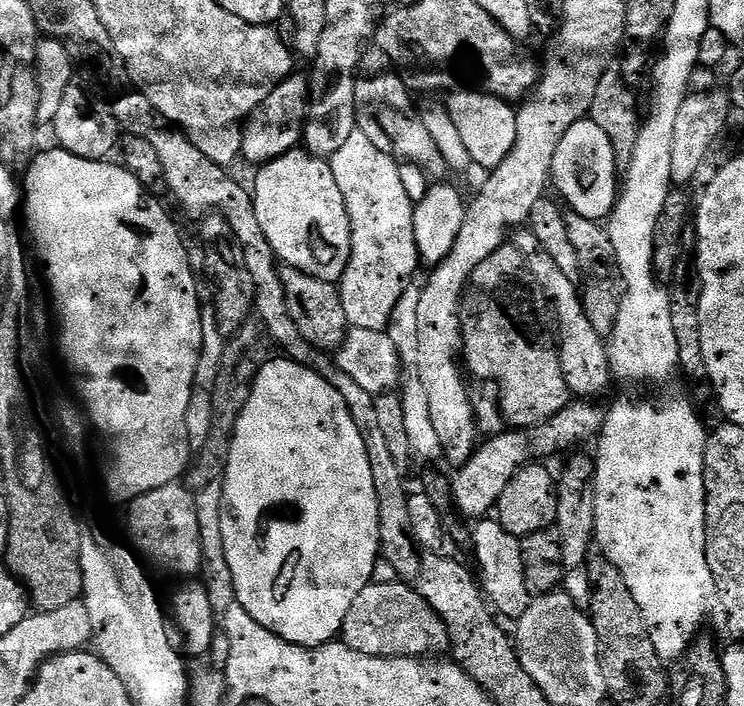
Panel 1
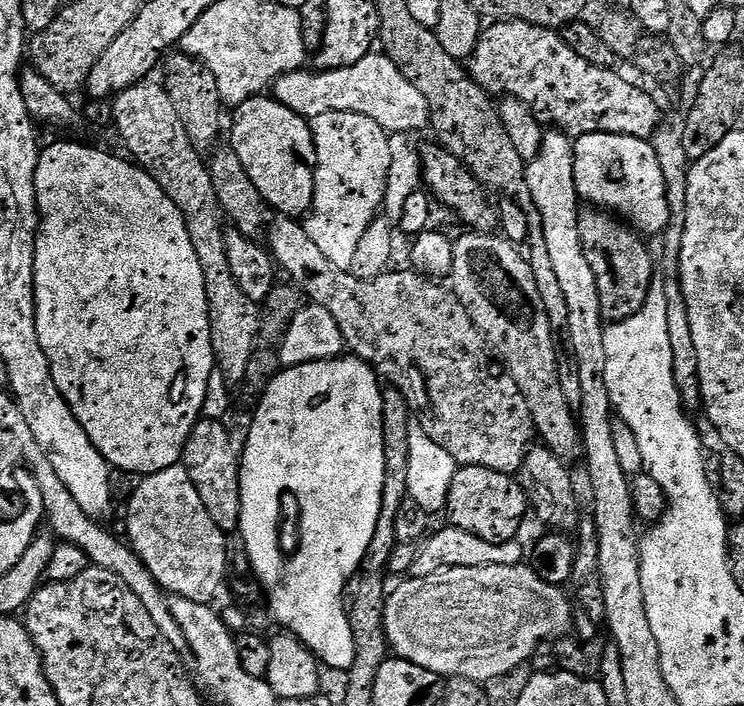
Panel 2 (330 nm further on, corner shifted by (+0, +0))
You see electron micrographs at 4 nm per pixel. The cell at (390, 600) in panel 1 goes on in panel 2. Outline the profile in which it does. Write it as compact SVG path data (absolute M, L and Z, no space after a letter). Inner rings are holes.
M521 562L514 566L466 566L465 568L447 568L441 572L430 574L426 578L404 578L399 581L396 589L387 593L384 602L384 633L388 635L388 647L399 659L414 662L414 666L422 666L442 678L459 678L461 680L475 680L477 684L487 685L487 680L496 680L499 676L508 676L515 668L529 663L536 655L537 648L557 638L563 638L573 631L574 610L573 601L569 593L559 584L547 584L538 573L527 563Z

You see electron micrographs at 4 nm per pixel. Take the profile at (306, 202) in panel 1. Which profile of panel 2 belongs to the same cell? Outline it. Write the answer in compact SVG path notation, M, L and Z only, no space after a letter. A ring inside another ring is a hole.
M261 94L258 96L252 96L246 102L235 105L233 114L230 116L230 124L232 120L232 140L230 140L230 146L238 154L239 160L242 162L242 166L246 166L246 174L250 174L250 182L254 182L254 186L258 186L258 194L262 194L264 203L268 205L269 209L273 213L281 216L290 216L293 218L303 217L305 214L312 210L312 199L314 198L314 178L316 177L315 162L316 162L316 147L312 141L312 126L311 123L305 117L294 114L294 110L290 110L290 106L282 106L282 102L278 102L271 95Z

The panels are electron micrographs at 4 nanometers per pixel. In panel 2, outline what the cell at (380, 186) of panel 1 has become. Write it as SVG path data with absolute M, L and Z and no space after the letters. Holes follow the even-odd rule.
M331 112L330 114L318 114L311 117L312 141L316 147L314 178L314 198L312 210L307 213L303 226L314 238L318 250L334 262L334 266L351 269L354 262L354 254L358 250L358 241L362 234L366 234L366 226L370 226L377 219L384 203L386 194L386 178L390 174L390 142L389 133L385 132L374 118L366 118L362 114L350 114L349 112Z

